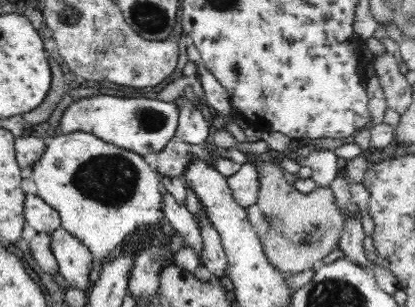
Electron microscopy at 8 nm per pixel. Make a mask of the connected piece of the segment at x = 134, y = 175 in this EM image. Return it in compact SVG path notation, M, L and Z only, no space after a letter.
M75 131L69 135L53 137L47 145L43 157L33 165L31 181L37 187L37 195L45 199L49 207L53 207L61 215L61 225L71 235L81 239L93 251L93 269L89 273L89 287L99 281L99 271L103 259L141 225L165 225L165 203L163 203L163 183L157 171L151 171L151 165L143 155L135 151L127 151L117 147L115 143L107 143L103 139L95 139L85 131Z

